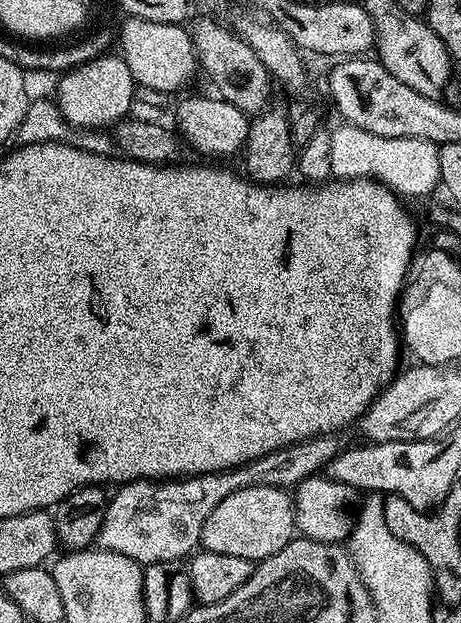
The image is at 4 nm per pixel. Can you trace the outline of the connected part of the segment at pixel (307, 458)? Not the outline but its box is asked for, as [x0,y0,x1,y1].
[97,434,344,566]

